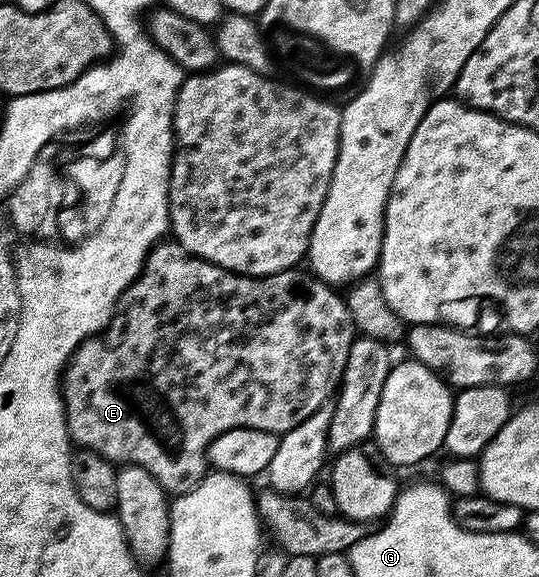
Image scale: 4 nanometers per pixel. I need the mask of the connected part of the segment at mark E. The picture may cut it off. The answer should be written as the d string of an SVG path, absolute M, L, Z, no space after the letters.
M162 241L145 258L139 277L121 294L109 326L99 335L82 341L69 358L61 381L61 390L65 397L65 420L70 440L78 448L99 453L114 465L142 467L159 481L161 488L170 496L186 495L190 489L206 474L207 452L211 441L227 429L250 427L256 431L276 431L284 433L295 429L299 421L307 421L311 413L334 398L341 386L343 369L347 365L347 353L355 338L353 318L344 298L336 295L334 288L318 279L305 269L280 271L274 275L236 275L211 261L203 261L175 241Z

